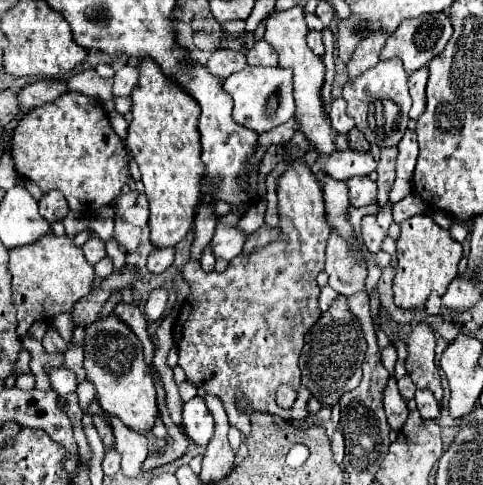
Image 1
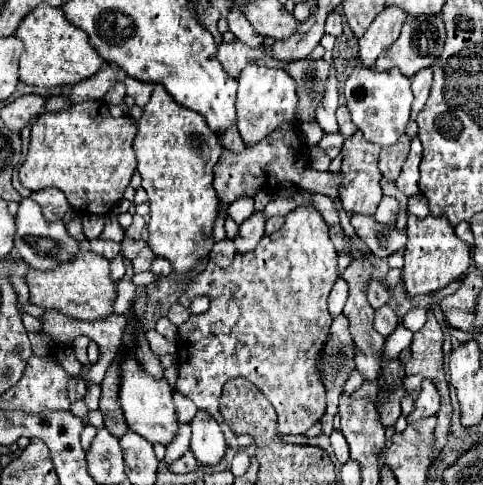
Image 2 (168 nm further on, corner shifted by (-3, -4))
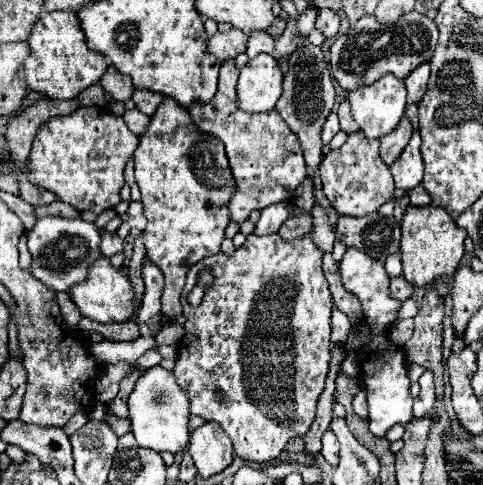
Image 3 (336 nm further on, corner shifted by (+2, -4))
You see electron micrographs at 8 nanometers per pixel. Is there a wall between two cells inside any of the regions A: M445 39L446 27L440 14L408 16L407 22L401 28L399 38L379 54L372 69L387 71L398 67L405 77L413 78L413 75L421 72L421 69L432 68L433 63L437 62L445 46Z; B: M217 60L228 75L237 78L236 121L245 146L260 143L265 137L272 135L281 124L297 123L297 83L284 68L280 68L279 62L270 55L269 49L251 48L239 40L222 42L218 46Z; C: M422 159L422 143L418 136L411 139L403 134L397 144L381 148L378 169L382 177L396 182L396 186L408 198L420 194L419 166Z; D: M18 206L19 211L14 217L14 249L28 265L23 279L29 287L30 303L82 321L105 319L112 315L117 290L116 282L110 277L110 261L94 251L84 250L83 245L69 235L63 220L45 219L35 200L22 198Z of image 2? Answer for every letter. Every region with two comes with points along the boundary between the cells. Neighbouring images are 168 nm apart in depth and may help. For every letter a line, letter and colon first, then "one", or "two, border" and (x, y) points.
A: one
B: two, border (278, 65), (271, 67), (249, 63), (243, 68), (237, 78)
C: two, border (412, 139), (409, 142), (409, 149), (396, 182)
D: two, border (84, 250), (79, 250), (71, 258), (60, 261), (53, 267), (45, 270), (28, 266)

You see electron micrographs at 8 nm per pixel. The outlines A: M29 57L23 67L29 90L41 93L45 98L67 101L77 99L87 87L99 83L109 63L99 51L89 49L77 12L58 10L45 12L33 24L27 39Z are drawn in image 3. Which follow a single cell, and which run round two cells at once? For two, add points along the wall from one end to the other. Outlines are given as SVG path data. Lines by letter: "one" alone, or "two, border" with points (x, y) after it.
A: one

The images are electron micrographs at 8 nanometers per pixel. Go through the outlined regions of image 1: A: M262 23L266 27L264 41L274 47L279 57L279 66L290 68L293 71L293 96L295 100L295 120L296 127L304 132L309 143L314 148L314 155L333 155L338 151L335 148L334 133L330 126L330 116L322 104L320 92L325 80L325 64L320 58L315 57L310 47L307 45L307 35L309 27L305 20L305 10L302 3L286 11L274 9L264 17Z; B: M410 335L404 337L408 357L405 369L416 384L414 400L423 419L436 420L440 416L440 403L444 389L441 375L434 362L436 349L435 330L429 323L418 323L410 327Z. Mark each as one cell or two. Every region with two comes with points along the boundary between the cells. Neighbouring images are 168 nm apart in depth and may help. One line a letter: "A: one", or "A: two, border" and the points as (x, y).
A: one
B: two, border (417, 388), (427, 388), (439, 404)

